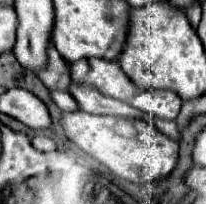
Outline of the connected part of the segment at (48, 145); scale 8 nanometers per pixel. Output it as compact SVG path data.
M36 135L36 137L32 139L32 145L34 145L38 151L54 151L54 149L56 149L54 139L50 139L50 137L46 137L46 135Z

